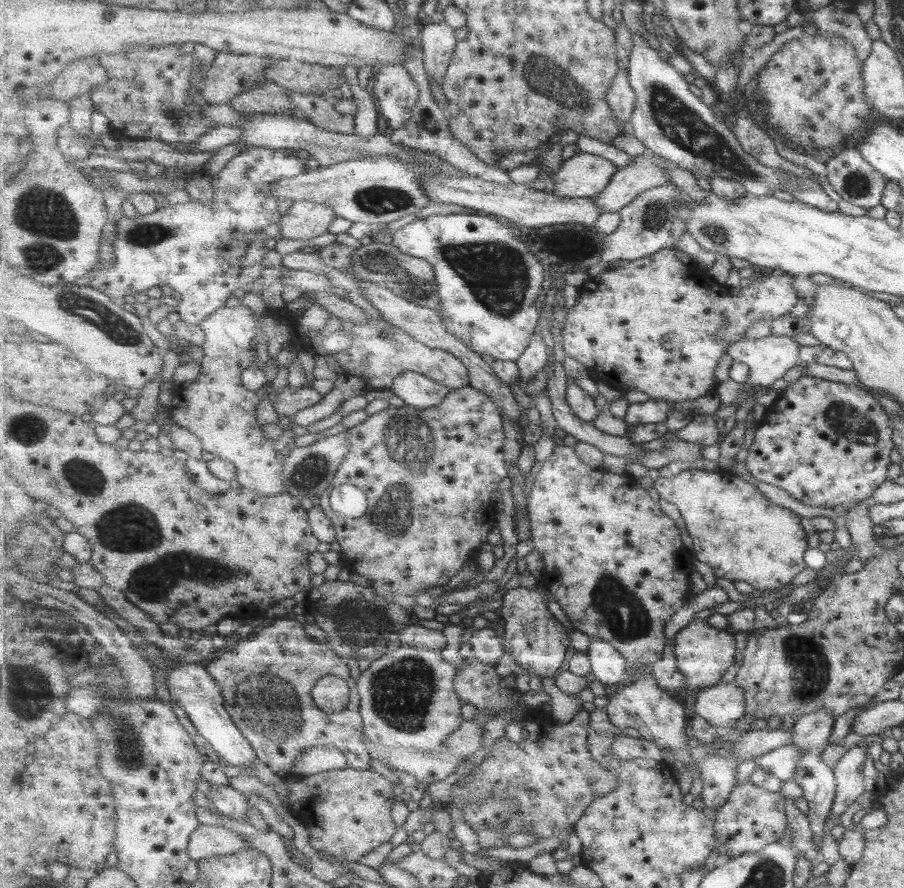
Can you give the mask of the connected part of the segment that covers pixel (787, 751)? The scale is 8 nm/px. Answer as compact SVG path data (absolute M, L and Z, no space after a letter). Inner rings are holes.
M789 744L759 756L756 759L756 764L761 769L778 777L781 781L789 781L801 756L803 756L801 751L795 745Z

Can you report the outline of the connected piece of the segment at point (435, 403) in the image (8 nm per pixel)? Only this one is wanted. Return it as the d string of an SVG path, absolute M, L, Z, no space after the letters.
M412 370L395 379L391 392L414 408L441 407L451 390L444 384Z

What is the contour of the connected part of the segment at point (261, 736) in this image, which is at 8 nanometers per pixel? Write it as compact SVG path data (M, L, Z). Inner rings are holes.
M277 618L271 625L259 632L251 633L248 638L237 641L236 647L209 659L205 666L213 678L220 684L225 706L241 733L257 751L257 757L275 773L283 771L292 774L293 766L299 762L305 750L315 746L335 746L348 761L348 766L357 769L371 769L371 756L364 740L364 720L360 713L360 693L358 681L353 680L347 667L347 659L339 656L328 642L316 642L305 632L303 624L296 619ZM327 675L340 676L350 686L350 704L341 711L327 714L316 705L312 690L320 678Z

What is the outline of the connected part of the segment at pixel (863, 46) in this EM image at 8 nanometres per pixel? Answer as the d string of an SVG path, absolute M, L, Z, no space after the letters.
M830 3L814 11L812 16L813 23L816 26L816 32L818 34L834 34L834 36L840 36L844 38L855 49L855 57L859 63L863 63L865 58L869 56L871 50L871 39L867 36L867 32L863 28L859 17L854 13L852 7L848 10L842 8L834 8Z

